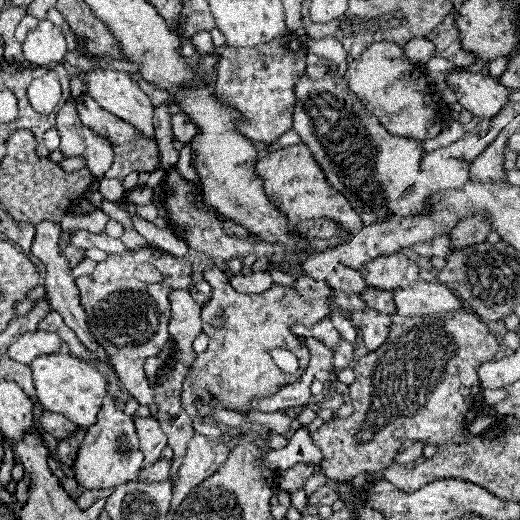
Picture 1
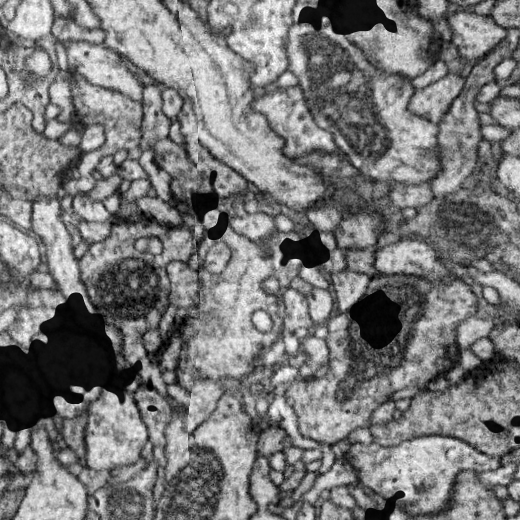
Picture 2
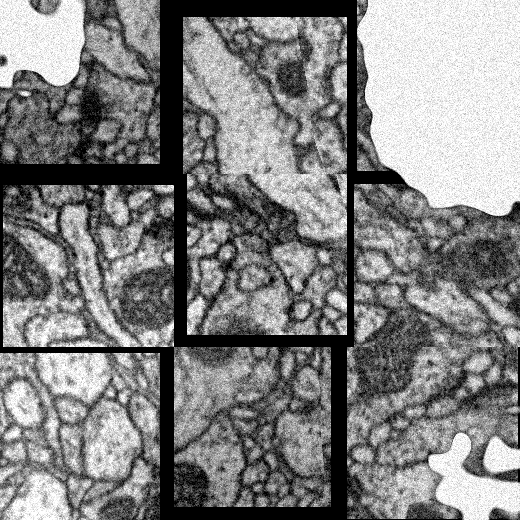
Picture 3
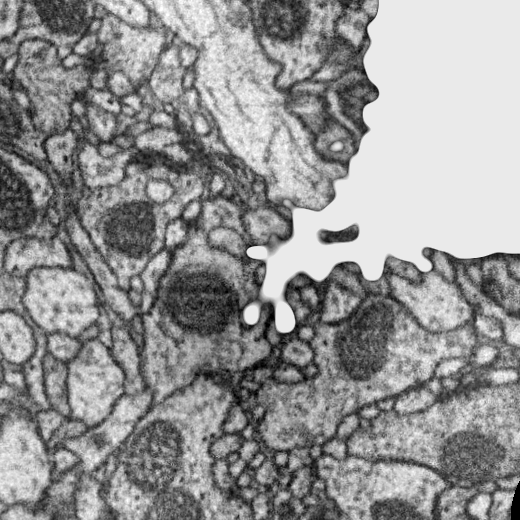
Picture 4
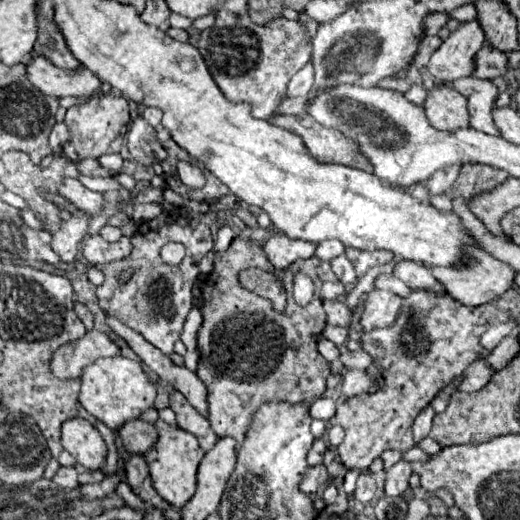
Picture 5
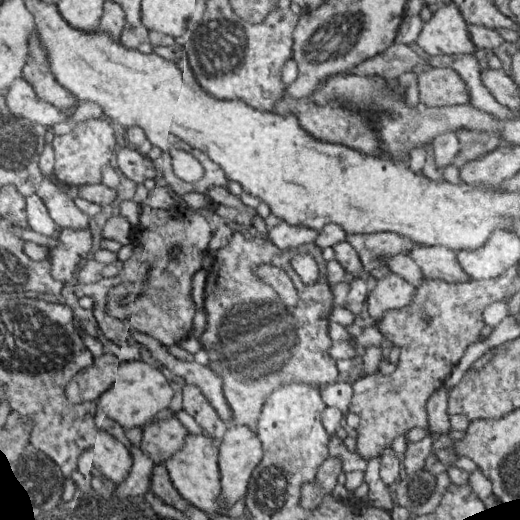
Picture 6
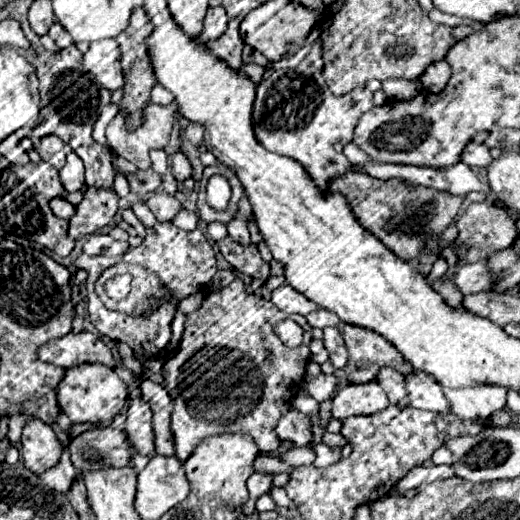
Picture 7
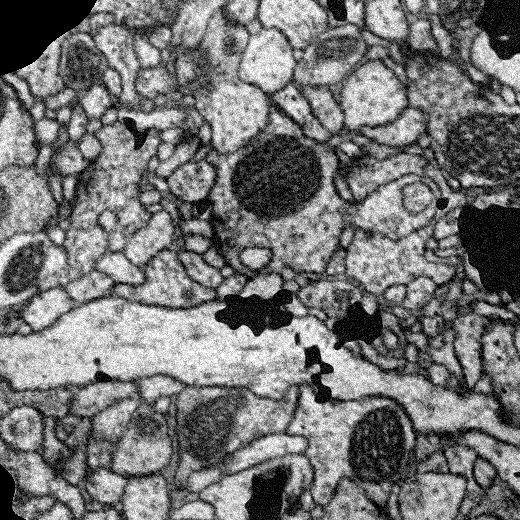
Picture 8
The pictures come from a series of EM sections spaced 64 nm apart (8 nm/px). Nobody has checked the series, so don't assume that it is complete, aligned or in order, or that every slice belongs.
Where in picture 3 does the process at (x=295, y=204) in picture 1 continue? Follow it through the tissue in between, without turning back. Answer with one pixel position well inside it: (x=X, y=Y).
(x=324, y=140)

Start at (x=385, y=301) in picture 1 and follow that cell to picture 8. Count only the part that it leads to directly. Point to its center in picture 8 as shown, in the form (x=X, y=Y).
(x=95, y=284)

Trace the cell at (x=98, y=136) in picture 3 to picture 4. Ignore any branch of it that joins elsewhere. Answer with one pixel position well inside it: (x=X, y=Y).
(x=119, y=84)

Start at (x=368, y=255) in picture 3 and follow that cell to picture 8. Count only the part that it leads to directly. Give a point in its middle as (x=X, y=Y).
(x=167, y=284)

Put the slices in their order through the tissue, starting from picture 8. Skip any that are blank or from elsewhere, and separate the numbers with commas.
8, 7, 6, 5, 4, 3, 2, 1

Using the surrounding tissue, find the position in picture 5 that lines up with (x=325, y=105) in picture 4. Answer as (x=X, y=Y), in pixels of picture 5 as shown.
(x=302, y=120)

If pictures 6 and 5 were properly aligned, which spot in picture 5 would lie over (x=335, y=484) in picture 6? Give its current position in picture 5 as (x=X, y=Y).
(x=313, y=499)

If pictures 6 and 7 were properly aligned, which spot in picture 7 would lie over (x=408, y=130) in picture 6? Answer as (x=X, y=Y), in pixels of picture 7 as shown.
(x=437, y=246)

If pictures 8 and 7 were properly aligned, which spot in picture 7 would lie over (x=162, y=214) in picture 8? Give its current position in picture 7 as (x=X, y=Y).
(x=336, y=419)

